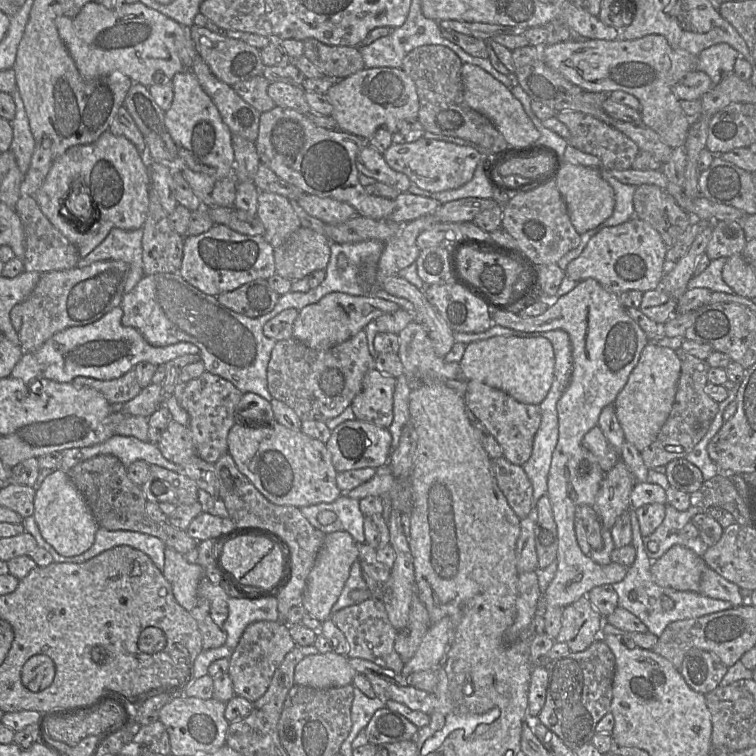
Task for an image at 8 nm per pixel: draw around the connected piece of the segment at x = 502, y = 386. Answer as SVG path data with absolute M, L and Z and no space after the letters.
M494 336L467 344L459 367L466 380L477 380L499 389L518 402L540 405L553 382L555 355L551 342L544 337Z

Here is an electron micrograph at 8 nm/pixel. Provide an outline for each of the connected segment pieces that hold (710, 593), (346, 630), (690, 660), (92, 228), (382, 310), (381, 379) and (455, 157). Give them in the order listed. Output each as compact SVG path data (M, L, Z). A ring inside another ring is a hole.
M706 567L701 575L698 593L713 599L728 601L735 607L748 603L742 597L739 586L710 567Z
M370 598L359 604L333 613L330 619L343 632L348 643L350 658L362 658L400 674L405 662L394 648L398 630L391 624L385 605L380 598Z
M692 648L685 654L679 672L692 690L706 695L719 687L727 669L711 652Z
M107 130L95 142L73 146L55 159L41 187L34 194L34 198L42 213L55 228L77 247L80 258L83 258L92 252L107 237L112 229L136 230L142 228L149 209L150 185L149 169L144 163L142 154L138 152L135 145L124 136L116 136ZM83 182L90 190L92 205L94 206L95 202L95 209L97 209L95 210L95 216L86 224L87 227L81 233L69 225L68 214L64 215L61 213L59 202L61 202L61 198L67 198L70 187L76 186L77 183L83 184Z
M341 292L325 295L318 302L299 310L292 338L315 350L334 347L363 330L371 321L401 309L398 304L375 297L354 296Z
M376 368L369 370L363 378L361 391L350 405L356 419L389 428L393 421L396 383L396 378Z
M421 137L414 142L392 143L382 154L395 171L405 174L417 187L430 192L456 189L470 181L483 154L477 149L436 139Z

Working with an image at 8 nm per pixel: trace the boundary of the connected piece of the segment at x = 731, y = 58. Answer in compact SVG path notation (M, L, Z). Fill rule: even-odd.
M715 44L698 55L695 70L706 73L713 86L716 86L733 72L735 61L739 56L738 51L729 44Z

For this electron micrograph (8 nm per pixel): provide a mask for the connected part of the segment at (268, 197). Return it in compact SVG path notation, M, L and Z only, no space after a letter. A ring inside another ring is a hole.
M259 191L256 216L265 228L263 237L273 248L302 226L290 200L275 193Z

